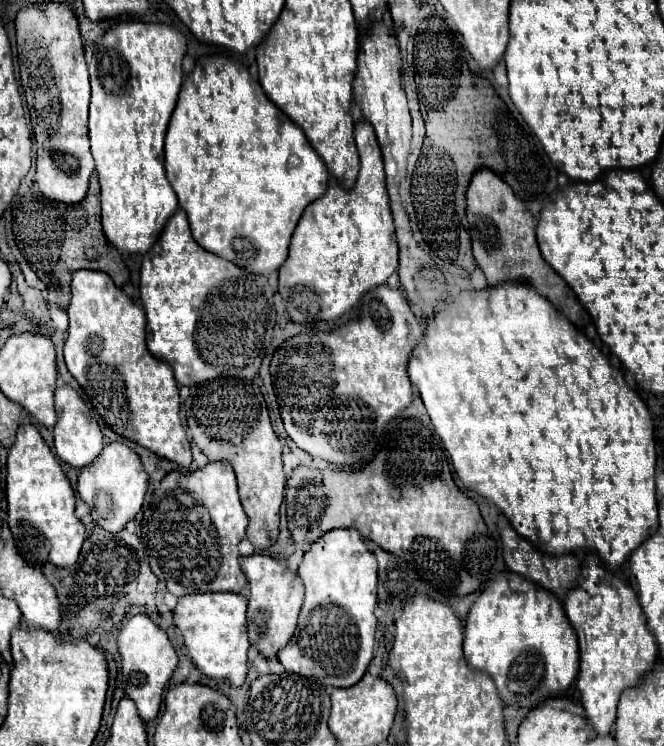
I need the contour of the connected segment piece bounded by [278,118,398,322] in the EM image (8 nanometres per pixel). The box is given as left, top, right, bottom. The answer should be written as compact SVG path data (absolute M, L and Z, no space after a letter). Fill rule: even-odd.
M362 118L354 126L354 138L360 152L360 172L354 186L348 192L338 180L332 180L326 194L304 210L292 234L288 258L280 266L278 292L294 322L306 322L306 298L310 298L310 322L336 320L356 306L368 288L384 284L398 268L398 244L378 140L374 140L374 130ZM344 206L350 208L350 214L348 208L344 212Z

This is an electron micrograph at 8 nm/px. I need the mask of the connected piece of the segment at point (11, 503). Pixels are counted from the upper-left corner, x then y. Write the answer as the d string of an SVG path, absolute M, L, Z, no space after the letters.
M24 424L18 428L16 442L8 452L6 468L8 524L20 554L36 566L42 566L44 562L52 562L54 566L76 564L82 542L86 538L86 530L74 514L76 498L70 480L36 426Z

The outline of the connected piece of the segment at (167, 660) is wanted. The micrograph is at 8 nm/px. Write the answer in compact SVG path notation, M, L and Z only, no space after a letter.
M136 614L120 630L118 650L122 656L122 674L124 674L126 696L130 696L136 702L142 720L156 718L156 714L160 712L164 686L170 680L170 676L178 664L178 656L176 656L176 650L170 642L168 634L158 624L154 624L146 614Z

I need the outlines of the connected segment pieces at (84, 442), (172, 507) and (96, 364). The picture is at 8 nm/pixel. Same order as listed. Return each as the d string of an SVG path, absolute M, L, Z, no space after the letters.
M62 384L62 386L56 388L56 414L58 414L58 422L54 426L56 456L62 462L68 462L72 468L84 468L102 452L100 424L88 412L90 412L90 408L86 406L86 402L80 398L80 394L72 386Z
M208 462L204 468L198 468L194 472L168 472L160 482L160 488L154 490L150 506L144 510L142 526L146 526L146 550L150 556L150 568L160 580L166 582L170 594L186 596L194 592L244 590L246 576L238 564L238 542L246 536L248 516L242 510L236 488L236 476L228 462Z
M74 272L70 286L70 328L64 344L64 358L70 374L116 434L188 468L192 454L180 424L178 384L170 364L154 358L146 348L144 310L134 304L106 272Z

